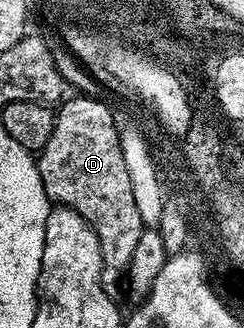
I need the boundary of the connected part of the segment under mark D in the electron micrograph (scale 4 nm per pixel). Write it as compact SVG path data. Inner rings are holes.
M75 96L64 99L55 112L55 125L49 142L37 154L41 186L45 186L45 194L52 205L72 208L85 218L85 222L97 234L101 246L101 286L105 286L105 294L114 301L128 287L127 268L131 265L133 250L141 239L145 227L141 214L137 210L137 202L133 199L133 182L129 182L129 170L125 168L125 158L119 145L120 129L115 128L115 116L99 100L91 96Z

